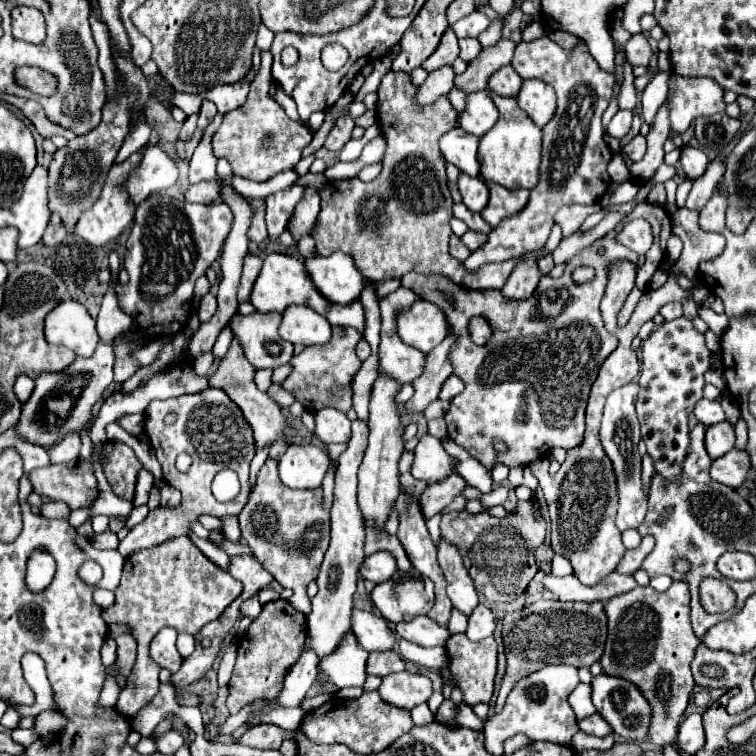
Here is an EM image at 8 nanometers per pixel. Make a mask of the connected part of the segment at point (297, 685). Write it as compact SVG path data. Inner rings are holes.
M310 648L304 650L300 654L296 666L292 668L292 672L286 676L282 694L274 702L280 702L282 706L296 706L296 704L300 704L300 700L306 696L310 686L316 682L316 674L318 674L316 666L318 666L316 652L312 652Z

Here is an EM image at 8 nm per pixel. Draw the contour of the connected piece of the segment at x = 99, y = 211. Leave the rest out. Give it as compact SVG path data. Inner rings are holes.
M140 152L132 154L126 162L122 164L114 164L106 176L106 182L104 182L104 188L100 192L100 196L96 198L96 204L92 204L92 208L84 210L74 226L74 234L78 234L80 238L84 238L88 244L94 244L94 246L104 246L112 240L116 240L124 230L126 226L134 220L134 212L136 212L136 206L134 202L130 200L130 196L120 188L120 182L124 182L128 178L128 174L138 166L140 162Z

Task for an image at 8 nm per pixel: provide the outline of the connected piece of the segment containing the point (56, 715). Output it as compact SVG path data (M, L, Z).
M42 712L36 720L36 730L40 736L50 736L64 730L66 724L68 724L68 718L62 716L60 712Z

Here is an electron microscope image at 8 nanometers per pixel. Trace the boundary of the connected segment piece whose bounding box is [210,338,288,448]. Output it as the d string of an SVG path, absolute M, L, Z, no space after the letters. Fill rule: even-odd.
M234 338L232 344L230 344L230 350L228 350L226 356L222 358L218 370L210 376L210 386L224 390L224 392L230 396L230 400L234 400L234 402L240 406L244 418L250 422L250 426L252 426L252 430L254 430L256 448L262 448L264 444L274 444L274 442L278 440L278 436L284 436L284 438L286 438L284 432L286 432L288 424L286 424L286 418L284 418L280 406L274 404L274 402L268 398L266 392L260 392L260 390L256 388L256 384L254 384L254 372L256 372L256 370L254 370L252 364L246 360L244 350L240 348L240 342Z

